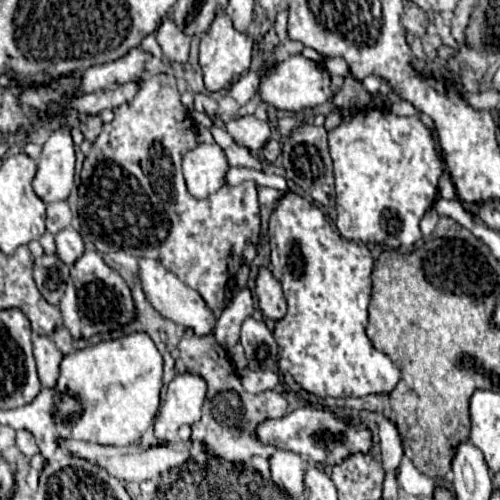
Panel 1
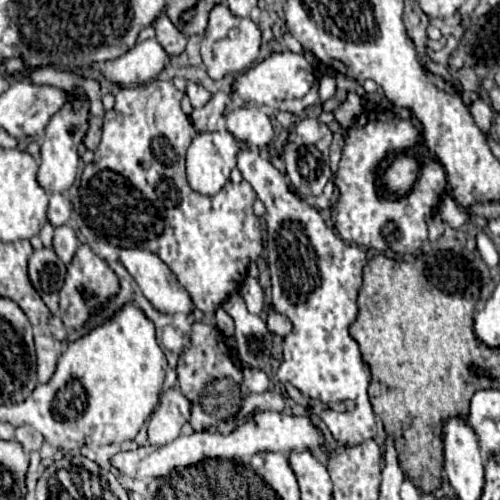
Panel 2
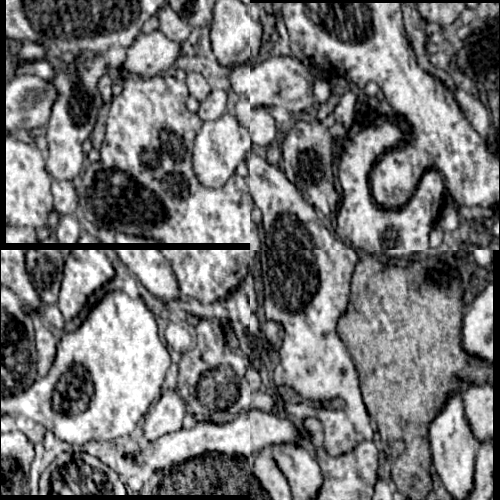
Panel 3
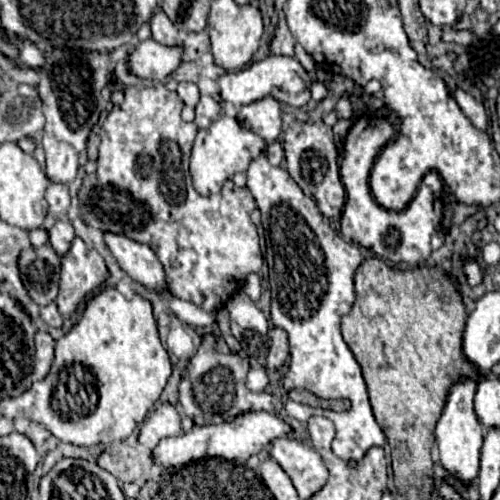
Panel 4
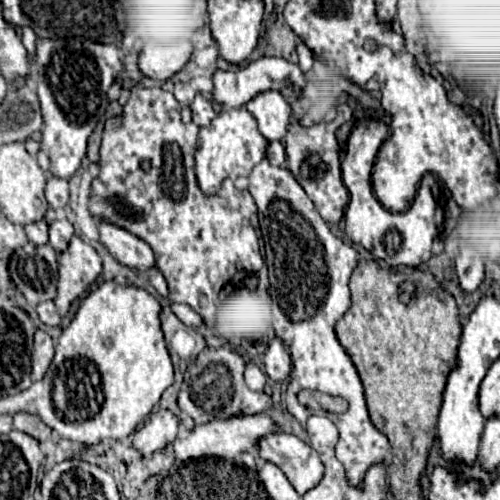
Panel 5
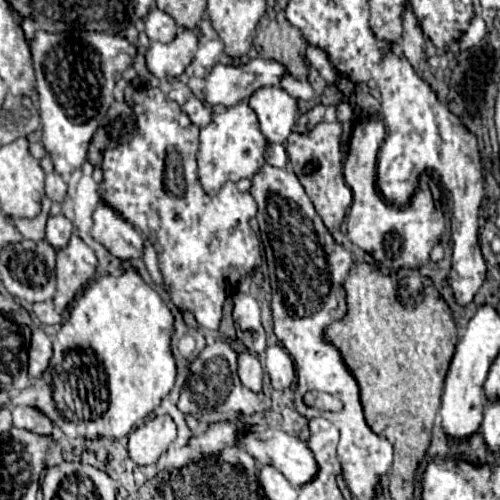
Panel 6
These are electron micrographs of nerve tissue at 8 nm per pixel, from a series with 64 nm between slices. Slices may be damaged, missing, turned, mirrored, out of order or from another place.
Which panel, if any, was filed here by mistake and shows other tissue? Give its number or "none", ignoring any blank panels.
none

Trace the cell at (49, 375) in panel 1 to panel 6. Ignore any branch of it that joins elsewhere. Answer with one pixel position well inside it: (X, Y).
(41, 350)

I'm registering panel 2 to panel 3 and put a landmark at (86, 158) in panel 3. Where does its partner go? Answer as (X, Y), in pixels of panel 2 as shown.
(81, 166)

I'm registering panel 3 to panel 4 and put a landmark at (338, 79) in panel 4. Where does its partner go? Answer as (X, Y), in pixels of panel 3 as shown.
(337, 82)

